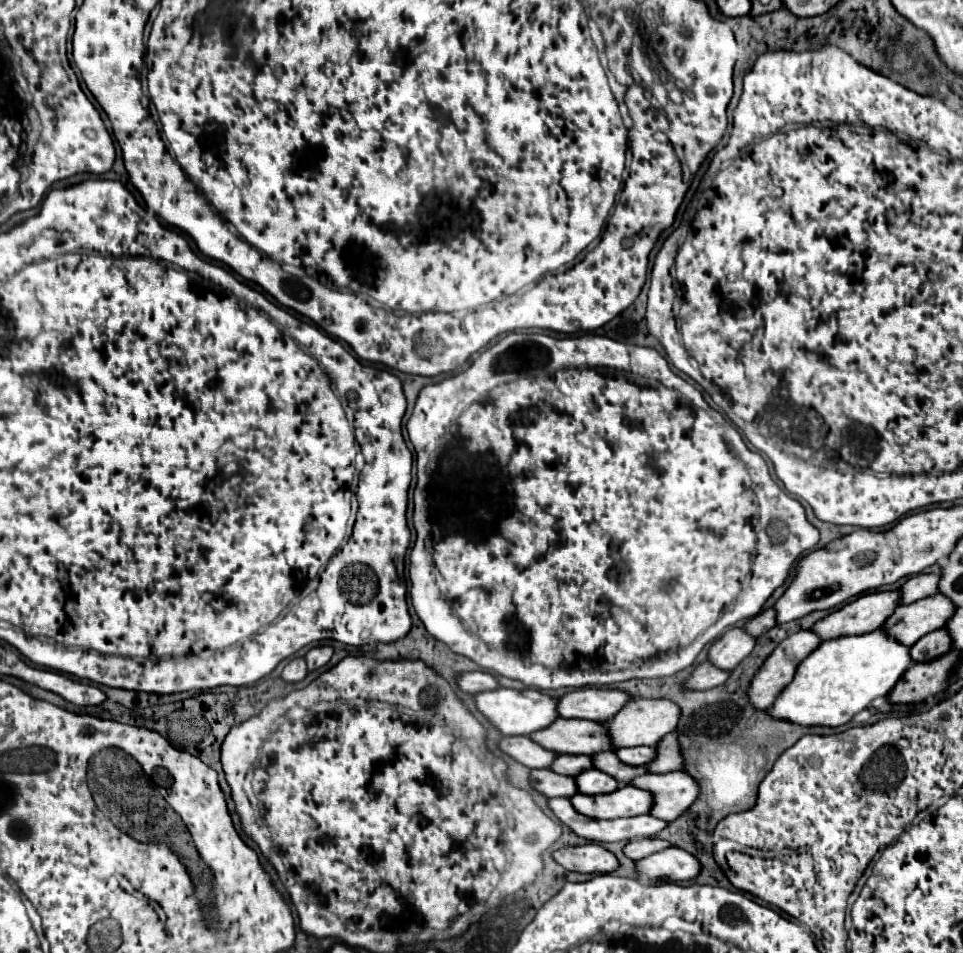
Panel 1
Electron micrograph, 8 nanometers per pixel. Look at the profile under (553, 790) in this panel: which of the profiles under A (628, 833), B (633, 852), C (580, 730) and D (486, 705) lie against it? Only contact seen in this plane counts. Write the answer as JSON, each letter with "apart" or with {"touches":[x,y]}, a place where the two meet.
{"A":{"touches":[558,797]},"B":"apart","C":"apart","D":"apart"}

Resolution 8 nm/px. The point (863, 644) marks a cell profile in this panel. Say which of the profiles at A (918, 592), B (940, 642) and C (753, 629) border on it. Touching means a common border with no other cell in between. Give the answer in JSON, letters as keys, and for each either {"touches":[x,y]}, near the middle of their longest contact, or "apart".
{"A":"apart","B":{"touches":[909,655]},"C":"apart"}

